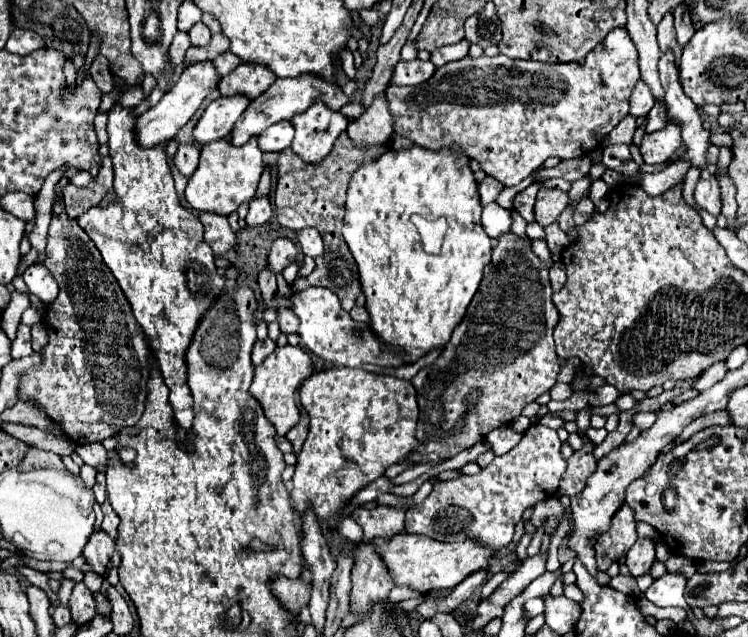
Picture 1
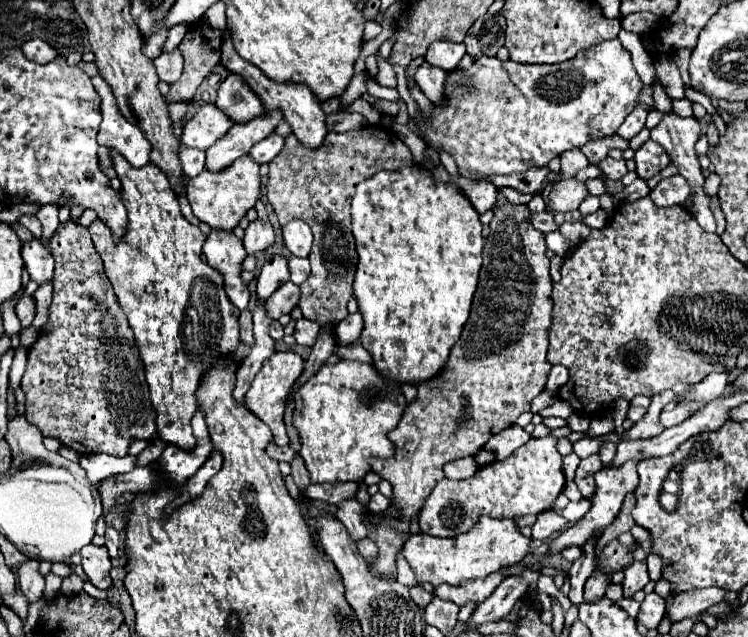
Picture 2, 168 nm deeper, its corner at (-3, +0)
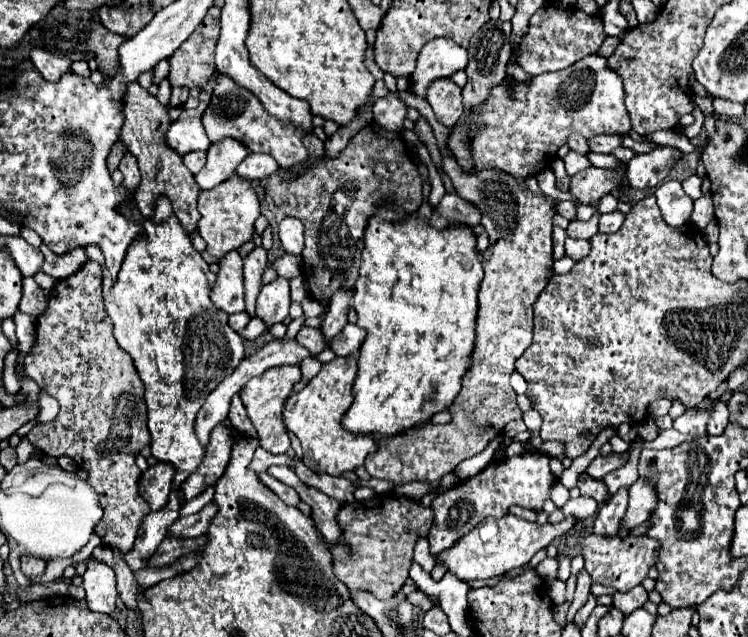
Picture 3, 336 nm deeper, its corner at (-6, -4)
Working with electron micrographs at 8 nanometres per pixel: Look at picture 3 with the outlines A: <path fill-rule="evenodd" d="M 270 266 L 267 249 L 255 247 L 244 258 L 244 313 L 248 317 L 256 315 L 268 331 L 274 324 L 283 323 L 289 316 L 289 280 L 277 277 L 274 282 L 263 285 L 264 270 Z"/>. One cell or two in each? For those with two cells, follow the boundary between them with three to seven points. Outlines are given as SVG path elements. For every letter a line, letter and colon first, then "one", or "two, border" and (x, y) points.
A: two, border (264, 285), (256, 297), (256, 314)

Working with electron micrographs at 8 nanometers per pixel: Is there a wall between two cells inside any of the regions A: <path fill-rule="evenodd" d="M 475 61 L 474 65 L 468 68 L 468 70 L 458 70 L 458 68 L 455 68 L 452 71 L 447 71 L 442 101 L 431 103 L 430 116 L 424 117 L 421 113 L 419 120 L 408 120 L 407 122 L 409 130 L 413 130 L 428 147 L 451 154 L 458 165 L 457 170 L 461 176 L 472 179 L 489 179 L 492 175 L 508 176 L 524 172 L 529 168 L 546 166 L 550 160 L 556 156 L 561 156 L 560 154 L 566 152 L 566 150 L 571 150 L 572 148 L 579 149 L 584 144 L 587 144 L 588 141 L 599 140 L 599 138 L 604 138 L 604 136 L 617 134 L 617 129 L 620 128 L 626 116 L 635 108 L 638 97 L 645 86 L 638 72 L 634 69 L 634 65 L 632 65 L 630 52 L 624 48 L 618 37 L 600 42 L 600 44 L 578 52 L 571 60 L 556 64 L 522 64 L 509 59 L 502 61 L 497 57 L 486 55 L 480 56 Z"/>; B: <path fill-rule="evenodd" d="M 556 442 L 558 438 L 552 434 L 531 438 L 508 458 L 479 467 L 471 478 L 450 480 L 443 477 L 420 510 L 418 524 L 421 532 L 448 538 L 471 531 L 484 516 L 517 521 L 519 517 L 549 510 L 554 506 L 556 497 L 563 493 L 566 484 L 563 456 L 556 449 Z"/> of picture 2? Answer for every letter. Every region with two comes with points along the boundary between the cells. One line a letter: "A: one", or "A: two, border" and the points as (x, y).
A: one
B: one

